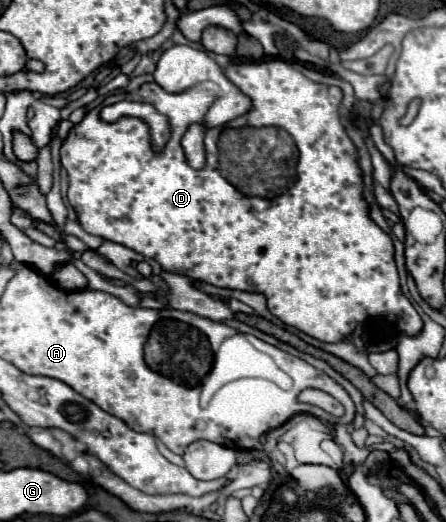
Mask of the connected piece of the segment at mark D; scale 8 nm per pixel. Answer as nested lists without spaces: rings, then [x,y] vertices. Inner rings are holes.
[[[269,60],[261,64],[231,64],[225,74],[235,82],[235,86],[239,86],[243,94],[251,96],[253,100],[253,108],[233,120],[229,126],[277,126],[293,136],[299,150],[295,186],[271,202],[257,196],[245,196],[221,176],[217,164],[217,138],[207,136],[207,164],[201,170],[193,170],[187,164],[179,142],[187,126],[193,122],[205,122],[205,114],[213,102],[213,92],[191,86],[183,92],[167,94],[159,84],[151,82],[143,84],[135,92],[123,92],[105,98],[69,130],[61,144],[61,166],[67,170],[69,183],[68,201],[77,212],[83,230],[133,248],[135,252],[157,260],[167,272],[209,282],[219,288],[263,292],[273,316],[321,342],[339,342],[351,336],[355,324],[367,324],[367,328],[381,338],[419,334],[423,322],[413,304],[401,296],[399,274],[393,260],[393,242],[383,230],[379,230],[379,226],[375,226],[375,222],[371,222],[367,202],[361,196],[363,180],[357,166],[357,150],[343,130],[337,114],[343,98],[341,90],[335,86],[315,84],[281,60]],[[129,98],[135,102],[147,102],[155,106],[159,114],[167,116],[171,138],[161,154],[155,152],[149,126],[141,118],[119,118],[111,124],[99,118],[103,106]]]

